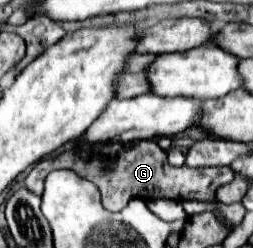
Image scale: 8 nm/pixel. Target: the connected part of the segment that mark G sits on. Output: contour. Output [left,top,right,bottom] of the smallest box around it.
[23,140,235,212]

